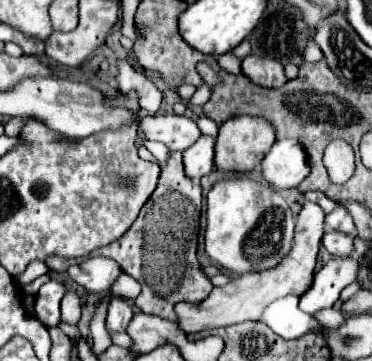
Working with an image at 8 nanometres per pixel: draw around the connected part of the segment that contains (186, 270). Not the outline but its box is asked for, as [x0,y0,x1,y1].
[89,152,213,322]

